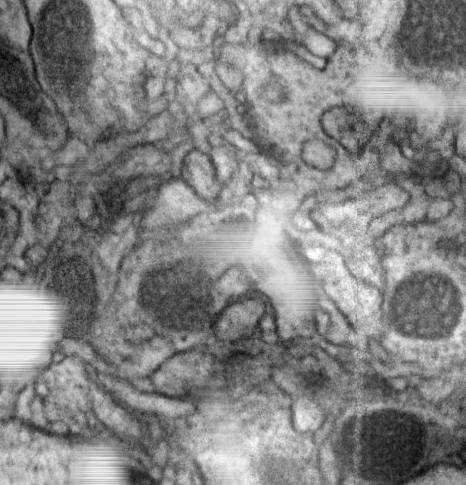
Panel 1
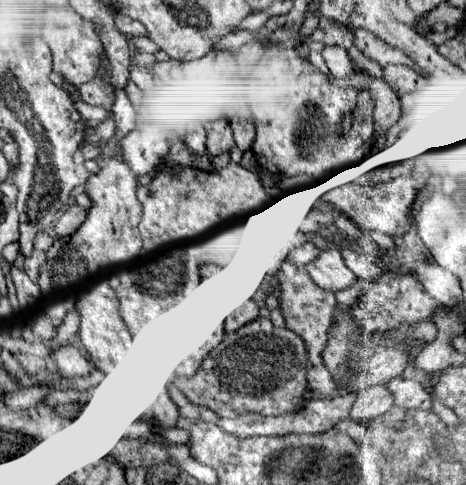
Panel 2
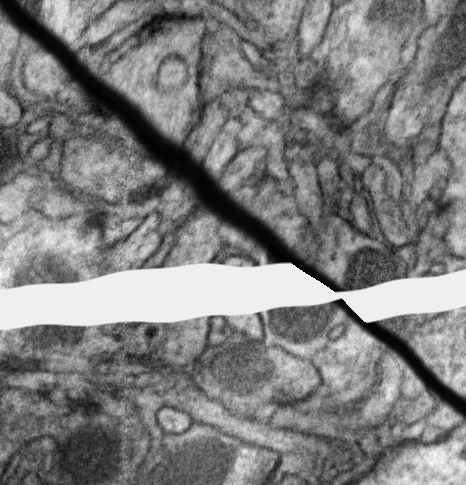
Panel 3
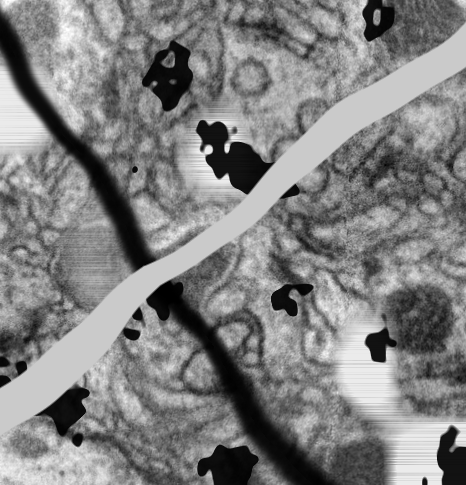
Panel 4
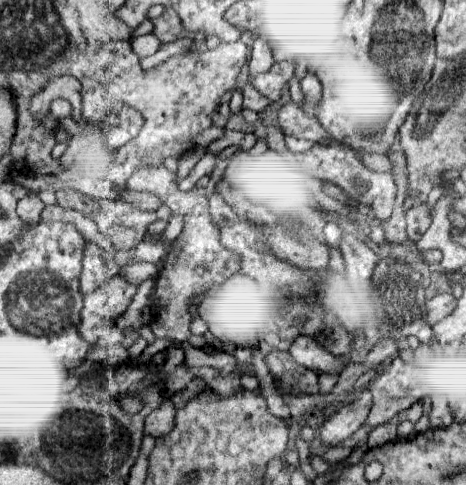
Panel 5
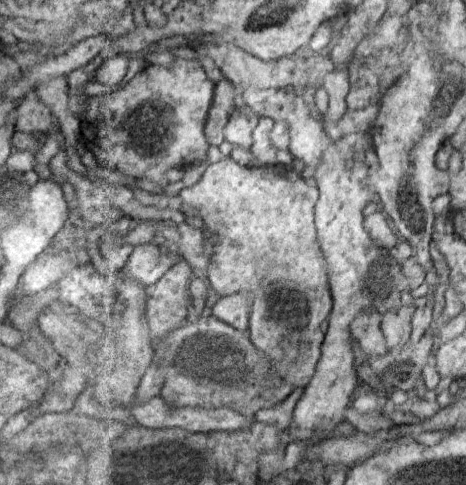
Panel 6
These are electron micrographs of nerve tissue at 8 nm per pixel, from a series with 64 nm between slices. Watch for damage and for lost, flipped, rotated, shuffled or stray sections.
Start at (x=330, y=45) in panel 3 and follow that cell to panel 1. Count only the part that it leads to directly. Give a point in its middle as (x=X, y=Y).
(x=84, y=55)

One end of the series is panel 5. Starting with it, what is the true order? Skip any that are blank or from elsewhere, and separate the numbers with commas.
5, 1, 4, 3, 2, 6

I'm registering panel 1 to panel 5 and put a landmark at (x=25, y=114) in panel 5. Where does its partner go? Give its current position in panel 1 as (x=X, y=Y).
(x=440, y=114)

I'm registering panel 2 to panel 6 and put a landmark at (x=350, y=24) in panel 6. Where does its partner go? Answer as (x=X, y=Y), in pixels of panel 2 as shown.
(x=111, y=24)

